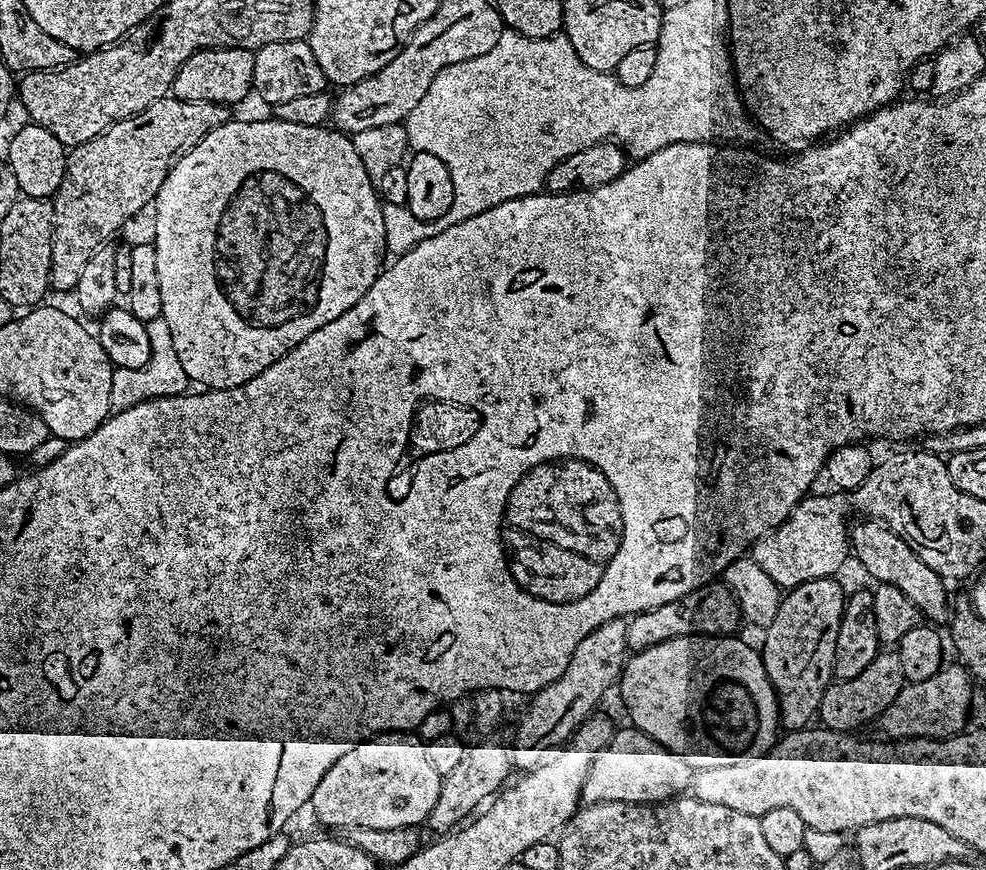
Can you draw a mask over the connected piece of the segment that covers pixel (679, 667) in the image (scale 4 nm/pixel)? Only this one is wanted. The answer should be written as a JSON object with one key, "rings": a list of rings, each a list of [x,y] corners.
{"rings":[[[725,634],[722,636],[679,636],[678,638],[674,638],[673,640],[658,642],[658,646],[650,646],[646,650],[642,650],[641,652],[629,655],[624,665],[624,670],[620,673],[620,678],[618,681],[618,692],[620,688],[620,700],[622,703],[624,703],[624,708],[626,711],[628,711],[629,718],[632,719],[629,720],[631,727],[635,728],[637,732],[643,732],[644,735],[649,736],[659,747],[665,748],[668,752],[673,752],[678,756],[683,756],[689,769],[695,770],[698,768],[709,768],[710,766],[735,766],[738,762],[744,761],[745,758],[754,758],[755,756],[761,756],[763,752],[769,751],[774,741],[777,739],[778,709],[776,706],[776,691],[772,687],[772,684],[768,681],[768,675],[766,674],[766,670],[764,669],[764,661],[762,659],[761,653],[757,651],[757,649],[755,652],[755,650],[752,649],[746,641],[735,640],[736,638],[737,637],[732,634]]]}

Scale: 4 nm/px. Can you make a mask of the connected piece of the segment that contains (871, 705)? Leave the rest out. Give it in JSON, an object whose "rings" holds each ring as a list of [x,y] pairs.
{"rings":[[[881,650],[877,652],[874,662],[870,662],[870,666],[866,666],[866,670],[858,674],[858,678],[836,680],[829,684],[828,689],[822,694],[817,719],[823,727],[835,732],[849,733],[858,730],[856,728],[879,719],[890,706],[890,702],[898,698],[905,683],[902,664],[895,651]]]}

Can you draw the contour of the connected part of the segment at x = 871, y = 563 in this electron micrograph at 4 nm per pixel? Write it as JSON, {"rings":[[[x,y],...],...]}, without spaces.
{"rings":[[[864,518],[859,522],[861,524],[853,523],[850,528],[850,552],[853,557],[856,555],[857,562],[873,576],[873,581],[902,590],[902,594],[914,602],[925,621],[936,626],[947,625],[950,620],[950,600],[948,604],[949,585],[944,577],[930,570],[930,566],[926,566],[926,562],[922,562],[922,558],[918,558],[914,550],[910,550],[910,546],[906,546],[906,542],[894,534],[894,530],[879,520]]]}

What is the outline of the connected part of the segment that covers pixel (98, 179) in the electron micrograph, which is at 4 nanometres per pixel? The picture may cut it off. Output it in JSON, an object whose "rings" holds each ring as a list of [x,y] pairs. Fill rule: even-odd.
{"rings":[[[171,94],[146,106],[122,122],[114,122],[90,142],[68,152],[68,165],[52,205],[50,246],[51,287],[71,293],[78,286],[82,269],[98,246],[109,243],[127,220],[151,205],[162,190],[162,182],[186,153],[194,150],[212,128],[233,119],[229,105],[205,100],[180,100]]]}

